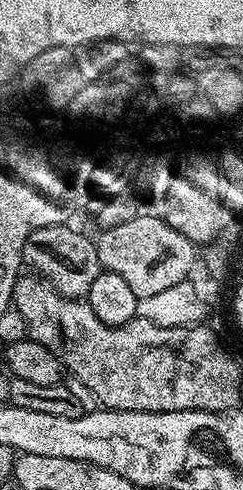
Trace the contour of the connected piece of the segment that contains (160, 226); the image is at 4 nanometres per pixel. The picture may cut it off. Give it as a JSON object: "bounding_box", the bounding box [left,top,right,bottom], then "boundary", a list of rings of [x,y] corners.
{"bounding_box":[96,214,196,297],"boundary":[[[139,214],[136,218],[132,218],[132,222],[124,222],[121,226],[107,228],[101,235],[102,237],[97,237],[96,243],[103,269],[112,274],[120,274],[120,278],[124,278],[124,282],[128,282],[128,287],[139,297],[161,294],[163,290],[168,290],[187,279],[196,259],[196,246],[193,242],[184,238],[180,230],[172,230],[172,226],[168,226],[168,222],[161,215]]]}

